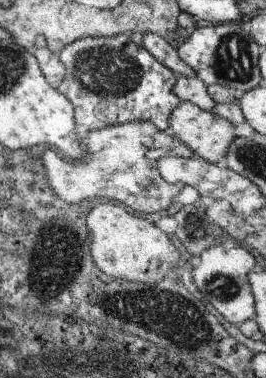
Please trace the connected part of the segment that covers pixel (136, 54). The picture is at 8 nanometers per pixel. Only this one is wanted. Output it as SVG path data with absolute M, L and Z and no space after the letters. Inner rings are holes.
M130 35L85 37L67 45L58 57L65 67L65 76L57 90L74 106L74 118L78 124L85 125L91 130L99 130L116 124L147 122L153 123L161 131L168 131L171 113L178 108L179 103L182 103L173 93L177 76L159 62L149 50L133 43Z

